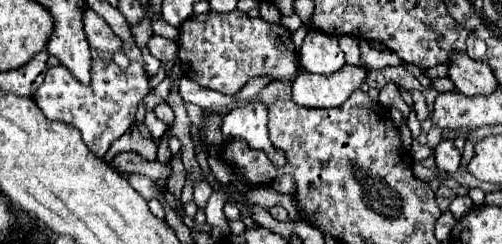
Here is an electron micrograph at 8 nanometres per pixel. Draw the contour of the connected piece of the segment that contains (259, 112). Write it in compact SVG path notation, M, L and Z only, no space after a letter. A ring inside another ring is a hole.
M258 102L248 104L224 116L222 136L224 142L242 140L250 150L266 150L274 166L281 168L287 163L286 158L281 150L272 148L266 124L268 124L268 108Z

